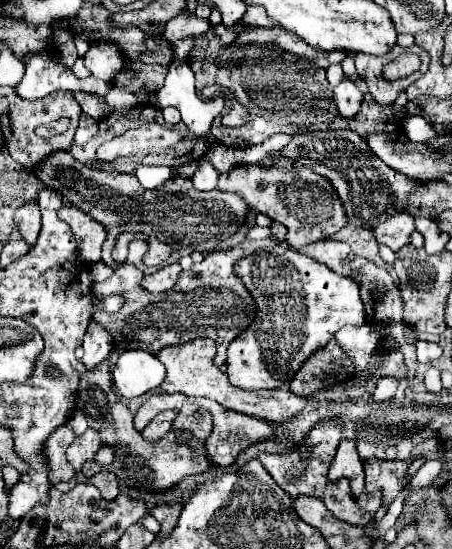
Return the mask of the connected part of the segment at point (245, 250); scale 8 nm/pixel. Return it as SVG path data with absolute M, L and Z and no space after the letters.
M243 242L225 252L211 252L201 264L193 264L191 270L183 270L177 284L167 294L147 294L141 318L135 318L129 310L121 308L117 314L97 314L97 324L113 336L115 348L123 352L145 350L149 354L157 354L157 350L163 350L165 346L211 338L217 342L217 358L213 358L213 362L221 366L225 362L227 346L251 326L257 310L249 290L233 272L233 264L257 250L257 242Z

